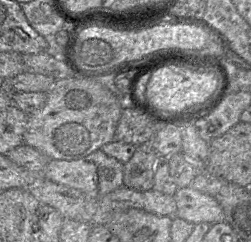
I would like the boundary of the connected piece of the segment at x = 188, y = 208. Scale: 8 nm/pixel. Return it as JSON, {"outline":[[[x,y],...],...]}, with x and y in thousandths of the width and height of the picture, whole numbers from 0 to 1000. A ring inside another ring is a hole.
{"outline":[[[765,773],[709,777],[689,806],[709,901],[733,905],[765,926],[821,917],[853,926],[892,913],[884,855],[865,826]]]}

